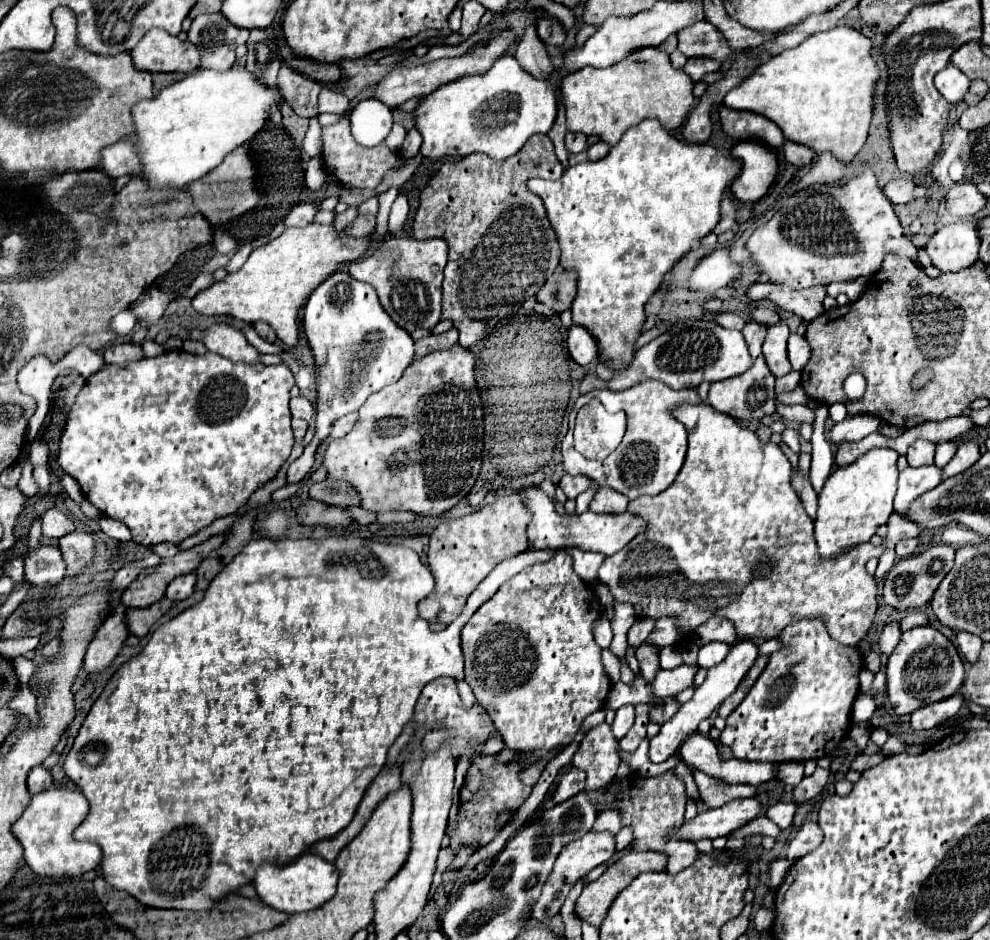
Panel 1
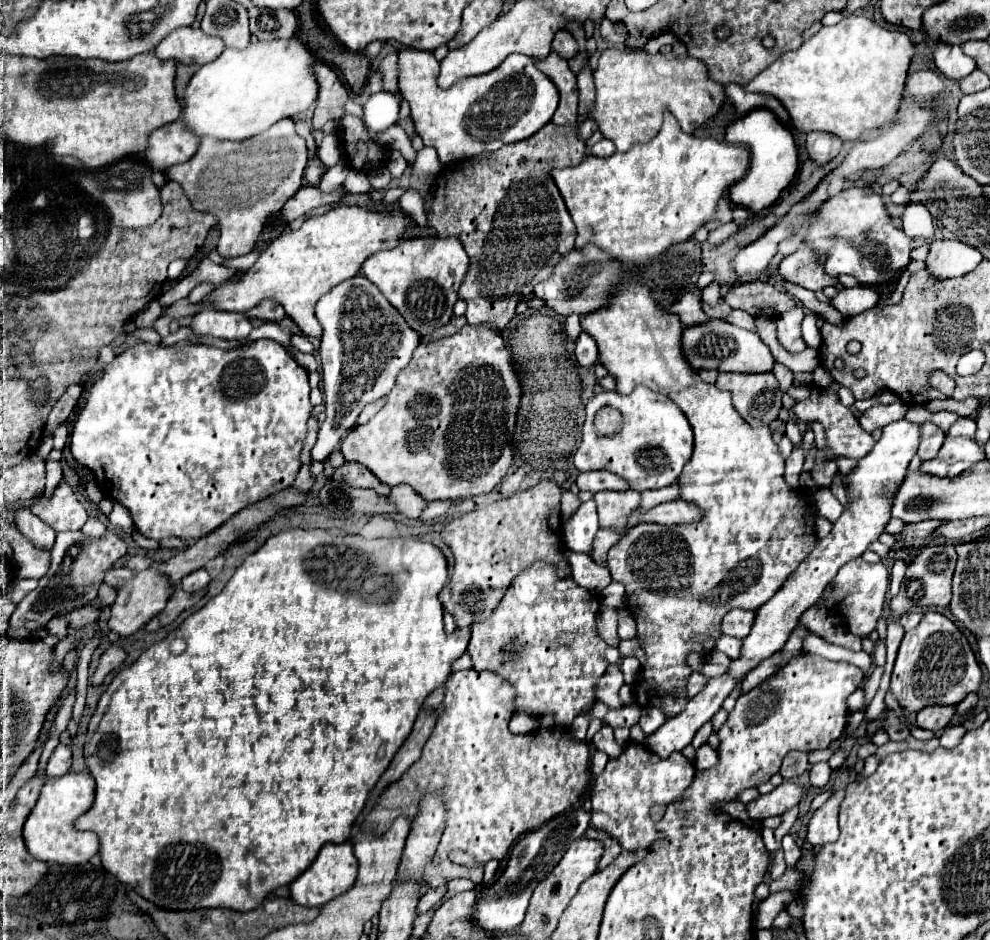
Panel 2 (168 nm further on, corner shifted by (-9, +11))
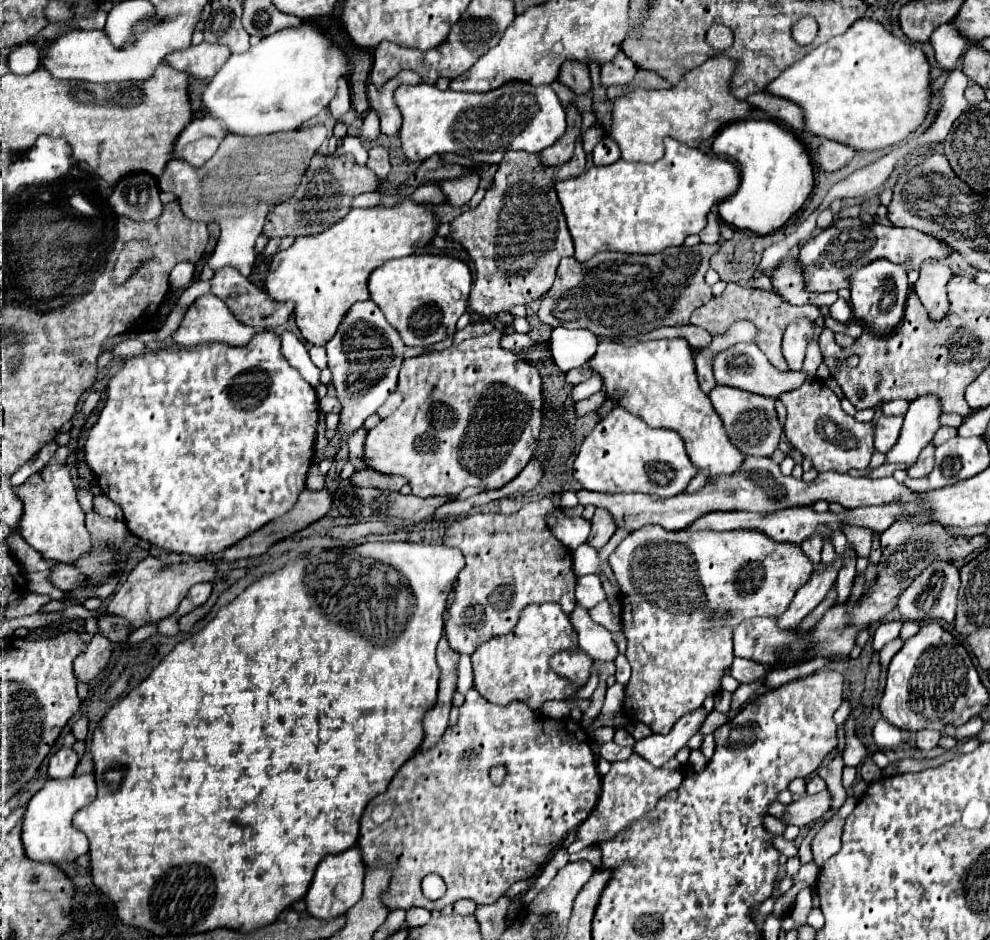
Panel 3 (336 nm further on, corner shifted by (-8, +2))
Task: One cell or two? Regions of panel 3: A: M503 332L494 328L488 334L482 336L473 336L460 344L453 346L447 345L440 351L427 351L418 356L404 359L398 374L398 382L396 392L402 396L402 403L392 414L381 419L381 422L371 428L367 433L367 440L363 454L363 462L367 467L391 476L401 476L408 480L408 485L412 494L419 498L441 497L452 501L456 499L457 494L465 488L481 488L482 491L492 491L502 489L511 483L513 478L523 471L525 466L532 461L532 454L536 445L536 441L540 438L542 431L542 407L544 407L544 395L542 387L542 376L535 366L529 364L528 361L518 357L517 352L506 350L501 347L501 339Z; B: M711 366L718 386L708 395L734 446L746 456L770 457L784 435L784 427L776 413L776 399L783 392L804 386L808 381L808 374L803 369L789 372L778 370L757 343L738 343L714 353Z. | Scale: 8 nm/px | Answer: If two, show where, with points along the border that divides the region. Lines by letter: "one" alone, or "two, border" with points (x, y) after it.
A: one
B: two, border (718, 385), (726, 384), (776, 398)

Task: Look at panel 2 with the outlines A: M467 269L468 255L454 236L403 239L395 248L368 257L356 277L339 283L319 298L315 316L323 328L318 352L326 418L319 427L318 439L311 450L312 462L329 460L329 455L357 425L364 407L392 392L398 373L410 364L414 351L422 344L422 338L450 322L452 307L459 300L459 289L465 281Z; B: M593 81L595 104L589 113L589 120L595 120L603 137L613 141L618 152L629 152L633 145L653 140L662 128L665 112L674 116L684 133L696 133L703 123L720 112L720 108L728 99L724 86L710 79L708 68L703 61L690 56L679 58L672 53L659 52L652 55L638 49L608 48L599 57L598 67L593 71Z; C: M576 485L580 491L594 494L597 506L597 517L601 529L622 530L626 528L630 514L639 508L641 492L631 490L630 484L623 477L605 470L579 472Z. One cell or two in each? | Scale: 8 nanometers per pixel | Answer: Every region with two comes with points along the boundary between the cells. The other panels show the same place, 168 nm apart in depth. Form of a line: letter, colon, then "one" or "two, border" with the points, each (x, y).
A: two, border (360, 273), (379, 290), (421, 339)
B: one
C: two, border (630, 490), (600, 490), (594, 494)

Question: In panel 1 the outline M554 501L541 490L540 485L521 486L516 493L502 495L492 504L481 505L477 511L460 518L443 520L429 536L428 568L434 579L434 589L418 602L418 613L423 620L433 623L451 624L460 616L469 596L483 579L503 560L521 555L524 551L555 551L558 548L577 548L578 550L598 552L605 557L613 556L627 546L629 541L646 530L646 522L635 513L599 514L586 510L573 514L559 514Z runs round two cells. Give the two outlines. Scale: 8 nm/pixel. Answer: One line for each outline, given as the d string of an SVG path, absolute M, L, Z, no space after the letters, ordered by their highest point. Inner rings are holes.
M528 484L516 490L521 497L525 509L532 515L531 522L526 528L528 547L526 552L540 550L555 551L558 548L577 548L578 550L598 552L605 557L613 556L627 546L629 541L646 530L646 522L635 513L599 514L586 510L573 514L559 514L554 501L541 490L540 485Z
M513 493L502 495L492 504L481 505L477 511L466 516L443 520L428 534L428 568L433 575L434 589L418 602L419 616L429 625L448 625L457 619L478 584L500 562L526 551L526 528L531 519L532 515L525 509L521 497Z

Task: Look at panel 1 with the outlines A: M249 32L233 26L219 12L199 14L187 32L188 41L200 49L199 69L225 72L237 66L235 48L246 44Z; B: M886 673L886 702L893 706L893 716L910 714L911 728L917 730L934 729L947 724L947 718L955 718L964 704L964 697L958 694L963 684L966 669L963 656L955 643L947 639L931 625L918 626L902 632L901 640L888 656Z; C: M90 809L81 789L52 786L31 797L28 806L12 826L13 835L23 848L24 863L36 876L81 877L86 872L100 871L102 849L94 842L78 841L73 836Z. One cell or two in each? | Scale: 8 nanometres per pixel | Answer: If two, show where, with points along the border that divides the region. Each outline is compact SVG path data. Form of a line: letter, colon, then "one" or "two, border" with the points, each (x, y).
A: one
B: two, border (957, 693), (922, 705), (910, 715)
C: one

